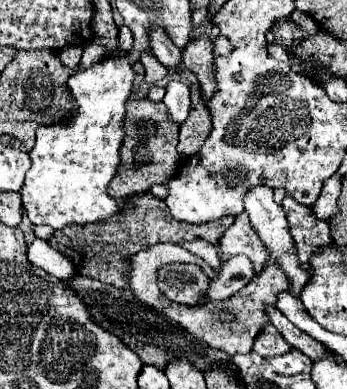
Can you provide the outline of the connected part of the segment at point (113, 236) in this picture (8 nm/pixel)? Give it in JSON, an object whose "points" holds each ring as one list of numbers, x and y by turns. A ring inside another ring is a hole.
{"points":[[140,193,132,197,136,197,136,203,140,203,136,211,126,211,124,215,120,215,120,219,112,219,108,223,94,223,88,227,64,227,62,231,54,231,54,235,48,239,48,245,66,255,74,263,78,275,98,279,112,287,130,289,128,271,132,267,128,259,138,251,148,249,156,243,182,243,196,239,204,239,216,245,222,239,222,233,234,223,234,217,228,215,224,219,216,219,216,223,192,227,190,223,180,223,172,219,166,203,162,199,156,199,152,193]]}

